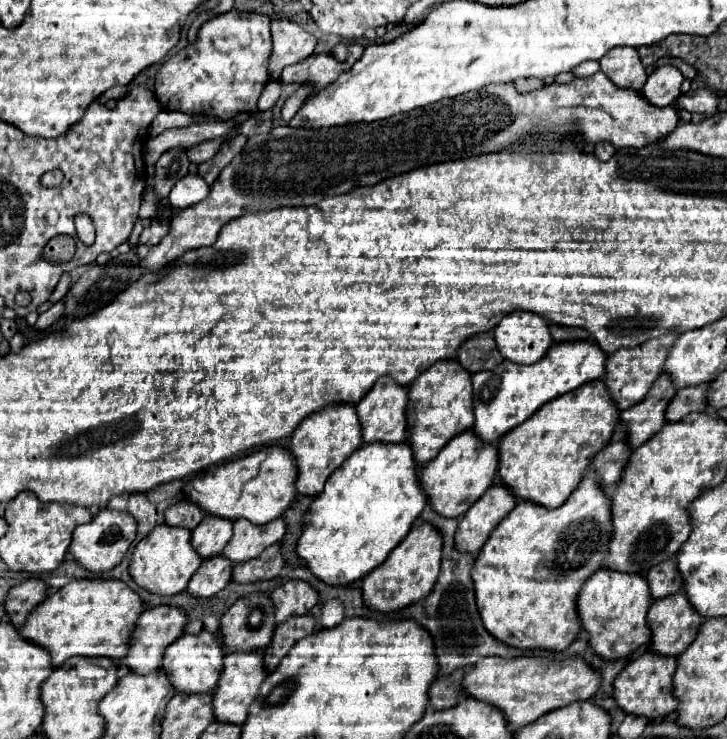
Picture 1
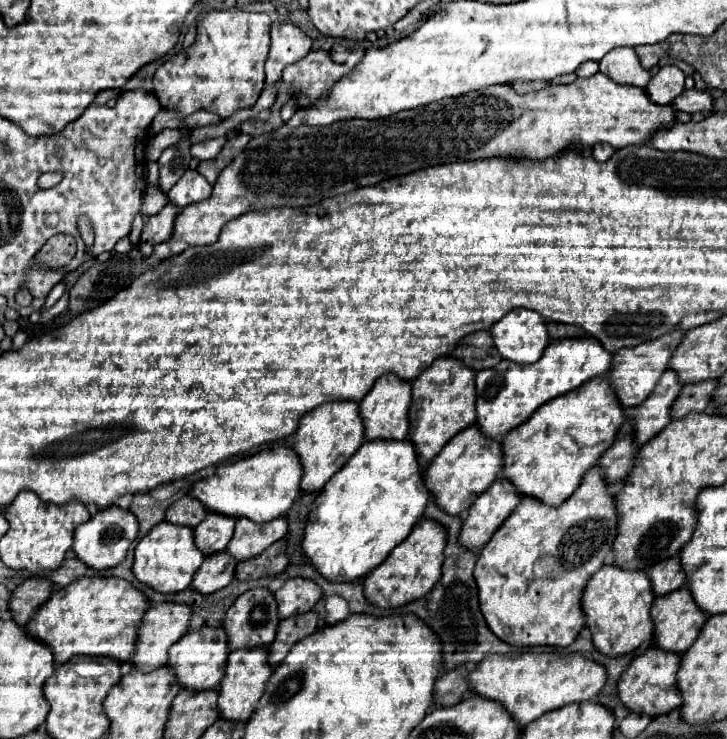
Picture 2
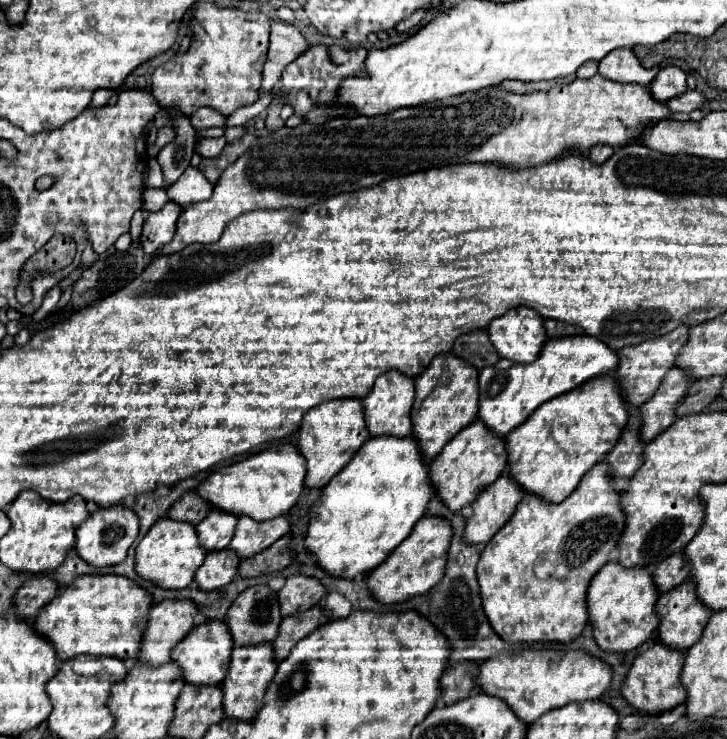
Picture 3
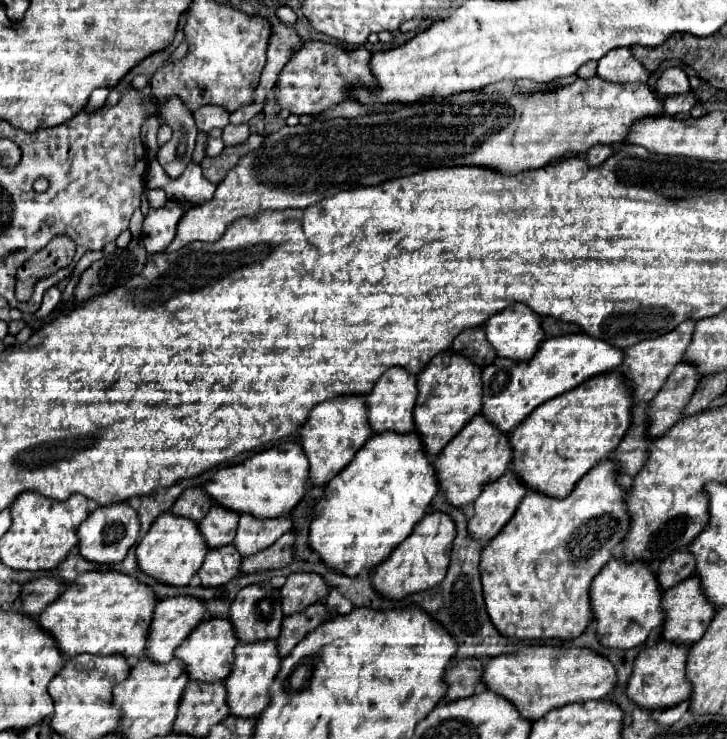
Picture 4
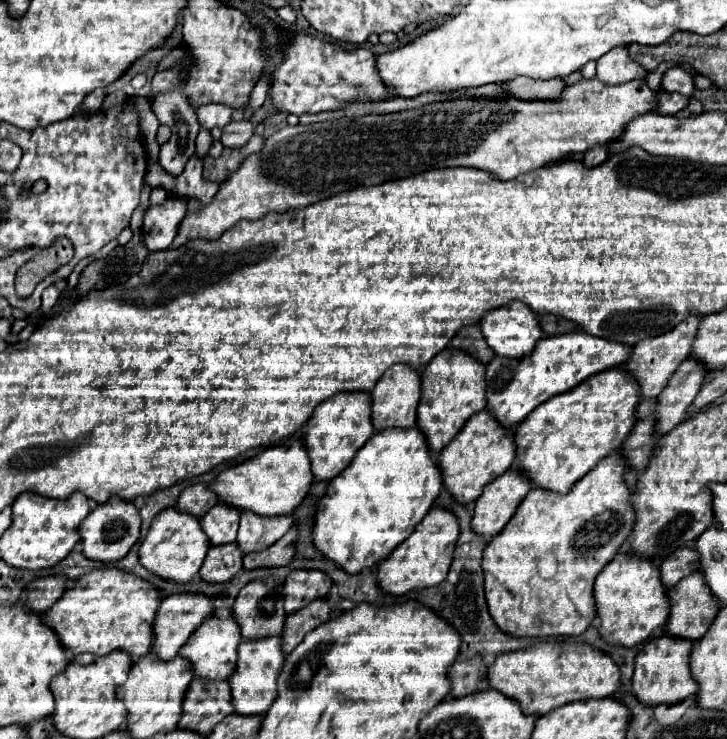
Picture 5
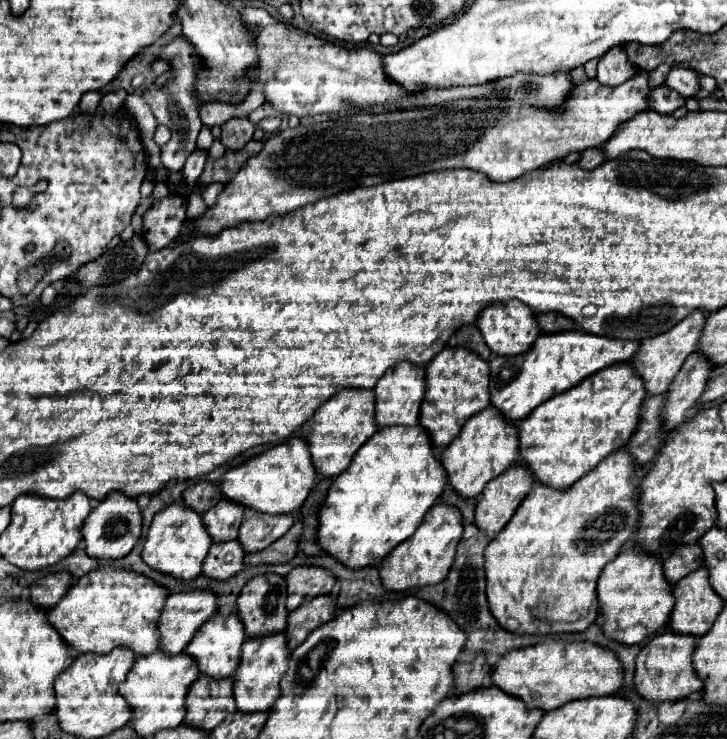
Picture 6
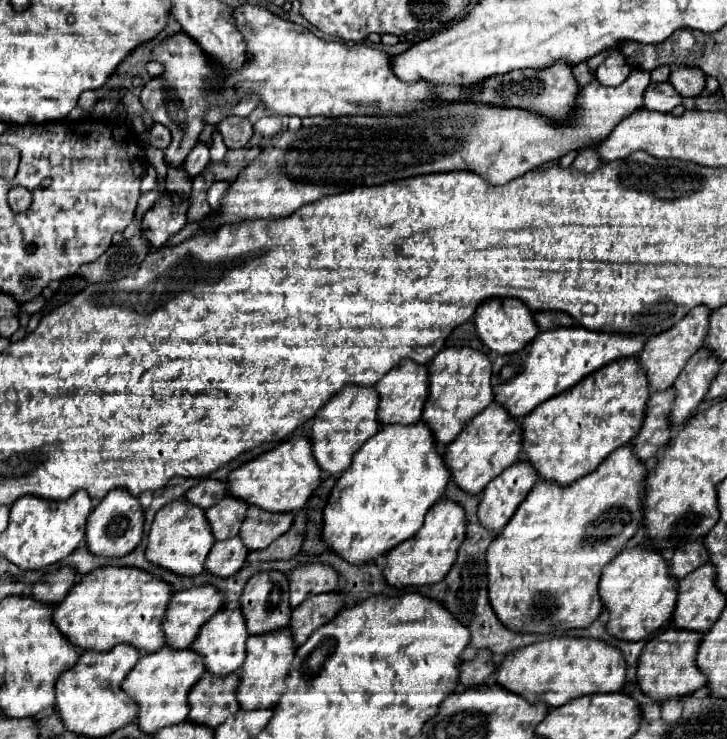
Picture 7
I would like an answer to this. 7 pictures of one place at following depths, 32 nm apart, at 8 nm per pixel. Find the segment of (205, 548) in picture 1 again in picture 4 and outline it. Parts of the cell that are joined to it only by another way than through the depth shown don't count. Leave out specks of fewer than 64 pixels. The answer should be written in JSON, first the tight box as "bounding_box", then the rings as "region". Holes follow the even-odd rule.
{"bounding_box":[198,506,238,548],"region":[[[214,506],[208,516],[198,524],[202,534],[206,536],[208,548],[220,548],[226,544],[232,544],[236,536],[236,524],[238,524],[238,512],[230,512],[224,506]]]}

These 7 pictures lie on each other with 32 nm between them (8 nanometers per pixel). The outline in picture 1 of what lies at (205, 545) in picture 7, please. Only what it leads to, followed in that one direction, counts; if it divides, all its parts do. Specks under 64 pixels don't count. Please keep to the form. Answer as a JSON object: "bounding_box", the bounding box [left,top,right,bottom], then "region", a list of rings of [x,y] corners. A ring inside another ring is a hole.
{"bounding_box":[130,524,202,596],"region":[[[160,524],[144,540],[136,544],[130,574],[138,582],[138,586],[154,594],[172,596],[186,590],[192,574],[200,568],[200,564],[202,558],[192,546],[192,532],[188,532],[188,528],[172,528],[168,524]]]}

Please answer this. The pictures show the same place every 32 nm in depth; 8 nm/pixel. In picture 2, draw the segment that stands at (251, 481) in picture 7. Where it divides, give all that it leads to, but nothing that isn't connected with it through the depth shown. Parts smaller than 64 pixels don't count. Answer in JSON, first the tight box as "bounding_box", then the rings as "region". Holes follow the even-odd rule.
{"bounding_box":[192,444,304,524],"region":[[[276,444],[254,456],[238,460],[234,464],[222,464],[216,472],[194,484],[192,496],[196,496],[212,512],[226,516],[246,516],[258,524],[284,516],[294,500],[300,496],[300,480],[304,474],[300,456],[286,444]]]}

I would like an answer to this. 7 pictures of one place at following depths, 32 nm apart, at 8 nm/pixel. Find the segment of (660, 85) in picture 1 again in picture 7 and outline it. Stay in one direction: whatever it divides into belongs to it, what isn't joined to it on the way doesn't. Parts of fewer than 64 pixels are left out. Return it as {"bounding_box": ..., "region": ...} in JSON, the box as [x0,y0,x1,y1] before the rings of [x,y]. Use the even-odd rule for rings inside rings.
{"bounding_box":[670,66,706,98],"region":[[[682,66],[670,74],[670,84],[684,98],[696,98],[706,88],[706,74],[694,66]]]}

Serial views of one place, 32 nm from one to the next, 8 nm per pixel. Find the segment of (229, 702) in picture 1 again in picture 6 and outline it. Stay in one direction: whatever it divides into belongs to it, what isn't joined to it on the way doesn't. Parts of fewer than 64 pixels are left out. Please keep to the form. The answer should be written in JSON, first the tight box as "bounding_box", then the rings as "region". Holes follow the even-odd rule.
{"bounding_box":[234,632,292,712],"region":[[[276,632],[260,638],[248,638],[244,642],[244,660],[234,674],[234,698],[242,712],[262,712],[270,710],[280,698],[280,680],[288,670],[292,650],[288,648],[286,632]]]}

